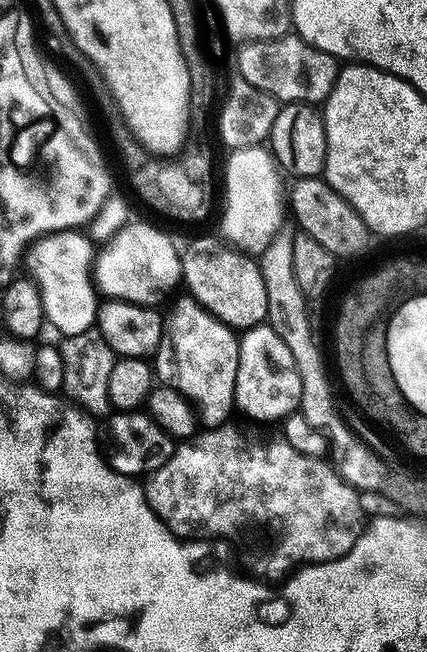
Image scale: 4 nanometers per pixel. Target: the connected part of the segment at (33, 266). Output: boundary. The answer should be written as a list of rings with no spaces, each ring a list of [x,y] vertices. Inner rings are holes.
[[[76,230],[50,232],[33,239],[27,249],[27,275],[40,292],[44,319],[49,325],[53,324],[64,336],[80,336],[96,322],[97,293],[89,275],[87,278],[84,274],[87,264],[89,267],[94,248],[88,245],[86,237],[79,236],[78,233]]]

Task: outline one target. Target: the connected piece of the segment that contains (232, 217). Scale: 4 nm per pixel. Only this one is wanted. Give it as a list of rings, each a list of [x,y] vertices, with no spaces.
[[[267,147],[238,148],[227,155],[228,165],[224,168],[224,214],[220,218],[218,236],[231,247],[258,256],[274,238],[270,235],[270,216],[279,216],[282,220],[286,216],[285,197],[276,198],[276,189],[282,186],[281,173]]]

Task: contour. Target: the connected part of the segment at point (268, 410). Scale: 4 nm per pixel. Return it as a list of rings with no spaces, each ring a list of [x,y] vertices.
[[[267,323],[256,324],[247,329],[239,337],[240,353],[238,354],[238,374],[234,394],[234,404],[252,420],[283,421],[285,416],[291,416],[299,409],[302,398],[302,380],[290,354],[290,346],[274,334]]]

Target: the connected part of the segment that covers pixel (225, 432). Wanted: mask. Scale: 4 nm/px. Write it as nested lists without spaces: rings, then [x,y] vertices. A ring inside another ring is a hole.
[[[225,422],[218,428],[197,431],[195,436],[177,443],[173,447],[171,458],[147,477],[148,484],[146,483],[144,488],[144,496],[148,499],[148,504],[154,510],[154,514],[181,541],[213,542],[212,540],[225,540],[236,551],[241,566],[245,568],[243,571],[249,577],[261,582],[273,582],[272,580],[280,582],[307,565],[325,564],[327,560],[337,560],[339,556],[344,556],[349,552],[354,546],[354,542],[358,542],[358,538],[364,534],[366,517],[360,505],[360,493],[355,488],[351,488],[340,477],[339,471],[333,465],[331,468],[327,464],[328,462],[327,459],[318,456],[298,454],[298,450],[294,450],[294,446],[290,446],[290,442],[286,442],[283,438],[267,440],[264,436],[247,436],[242,429],[235,428],[232,422]]]

